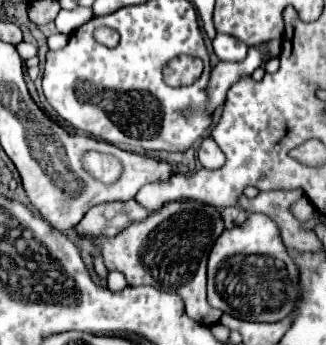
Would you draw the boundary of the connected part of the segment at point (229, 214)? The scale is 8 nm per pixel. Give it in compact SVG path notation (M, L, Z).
M222 207L220 215L222 215L222 221L224 221L226 229L230 229L234 225L242 225L242 221L248 217L248 213L238 209L238 207Z

